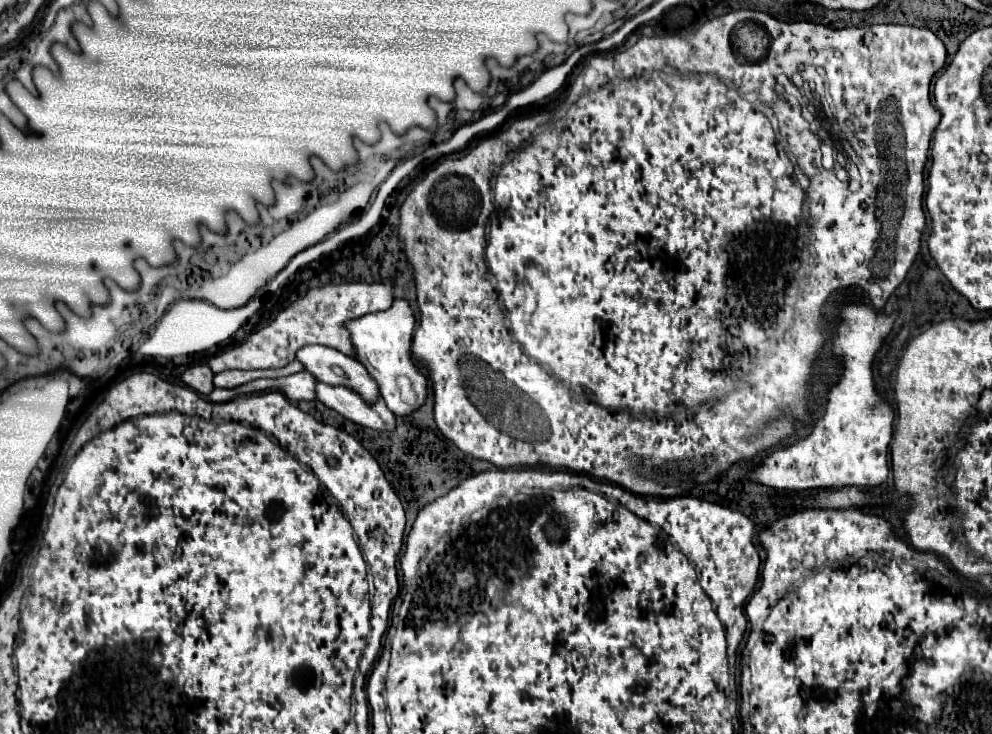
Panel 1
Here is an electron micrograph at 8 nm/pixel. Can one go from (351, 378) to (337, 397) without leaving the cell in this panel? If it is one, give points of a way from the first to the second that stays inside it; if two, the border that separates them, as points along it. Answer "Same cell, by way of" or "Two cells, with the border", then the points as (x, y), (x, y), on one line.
Two cells, with the border (317, 381), (329, 384), (330, 386), (349, 388), (356, 392), (357, 395), (360, 395), (361, 399), (369, 405), (374, 405), (381, 399)

